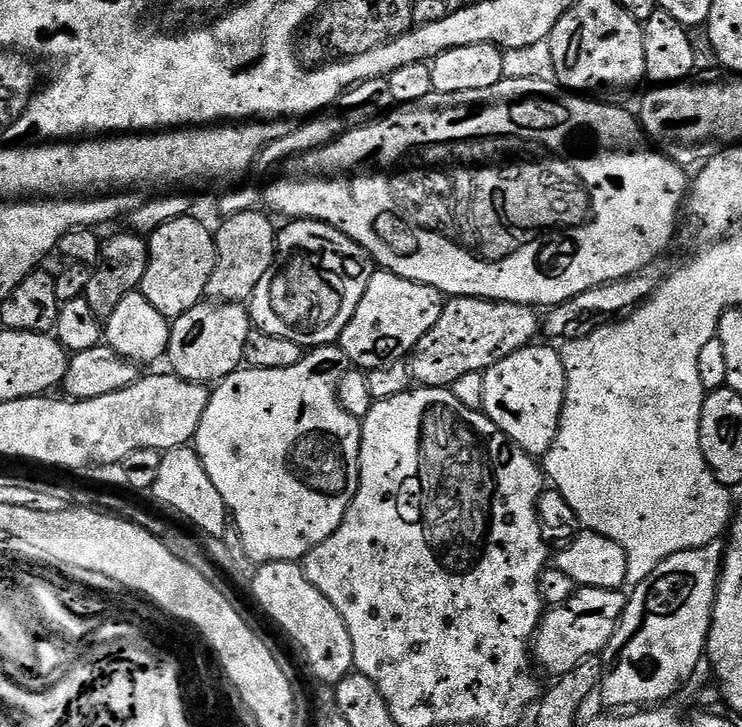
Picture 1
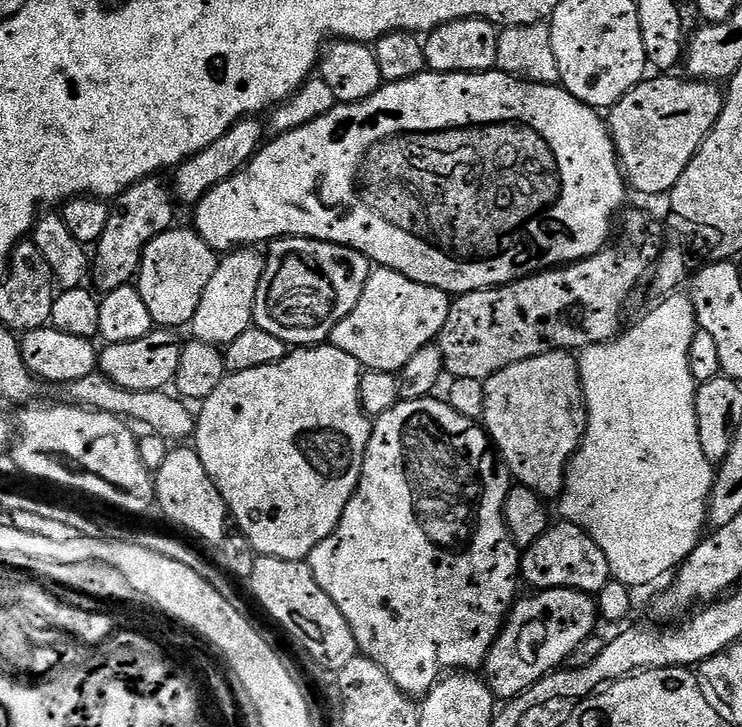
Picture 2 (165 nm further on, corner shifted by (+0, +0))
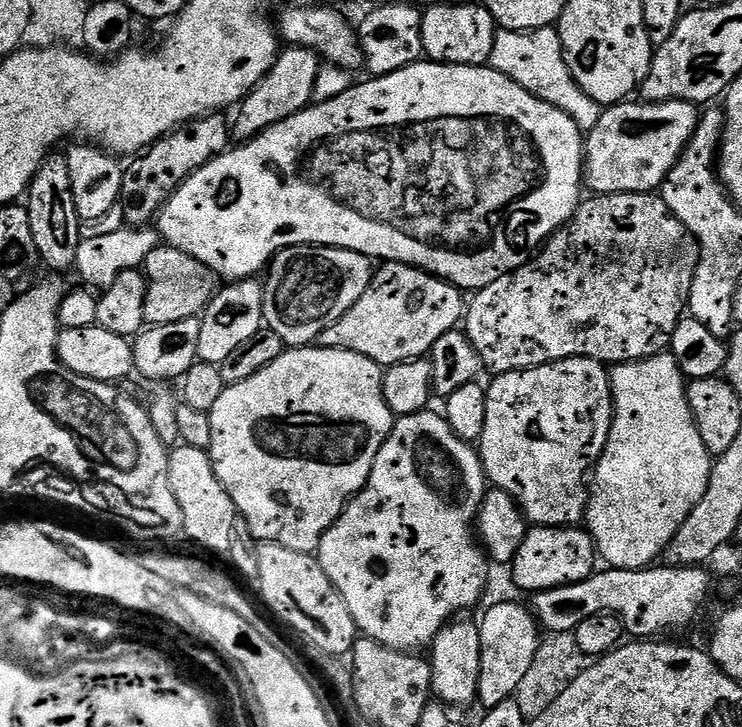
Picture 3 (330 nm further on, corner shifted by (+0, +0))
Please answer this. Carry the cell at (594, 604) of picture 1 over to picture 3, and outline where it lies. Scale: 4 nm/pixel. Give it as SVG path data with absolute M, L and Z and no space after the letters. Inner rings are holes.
M496 604L484 612L484 617L479 617L480 637L482 638L482 654L480 655L480 677L476 695L479 703L485 704L485 709L492 709L499 703L509 699L515 693L516 687L522 681L522 676L530 670L531 663L538 653L542 639L542 629L527 607L520 604Z

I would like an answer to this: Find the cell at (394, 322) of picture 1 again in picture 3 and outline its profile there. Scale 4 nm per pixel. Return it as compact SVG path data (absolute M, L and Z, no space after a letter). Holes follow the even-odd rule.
M390 264L375 269L370 286L338 322L320 335L321 348L345 348L362 354L381 366L419 360L431 353L442 334L453 331L466 312L461 289L439 276L432 276L409 264Z

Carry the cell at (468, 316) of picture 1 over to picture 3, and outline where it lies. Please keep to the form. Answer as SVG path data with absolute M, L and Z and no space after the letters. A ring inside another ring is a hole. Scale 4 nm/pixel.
M615 192L609 196L592 194L581 203L567 224L563 224L554 235L533 255L527 264L508 272L498 282L479 289L466 308L462 320L462 331L474 346L481 365L492 374L502 372L521 372L524 368L537 368L543 364L552 364L555 360L569 360L572 356L588 356L605 366L629 364L632 360L644 360L647 356L659 356L671 345L672 335L685 315L690 298L690 282L694 280L694 270L698 266L700 246L696 238L678 222L678 218L666 206L658 194L651 192Z

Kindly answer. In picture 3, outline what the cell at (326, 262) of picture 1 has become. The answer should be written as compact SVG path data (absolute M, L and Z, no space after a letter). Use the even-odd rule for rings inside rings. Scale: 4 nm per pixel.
M319 246L283 248L266 269L264 324L272 328L285 345L311 345L366 294L373 275L373 261L354 250Z

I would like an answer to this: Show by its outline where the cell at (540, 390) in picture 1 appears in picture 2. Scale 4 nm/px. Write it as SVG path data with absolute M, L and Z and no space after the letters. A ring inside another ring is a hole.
M564 350L544 352L540 356L523 360L514 366L506 366L506 370L484 381L482 424L517 485L534 490L545 498L559 497L564 491L564 473L572 455L580 447L581 426L588 423L588 411L583 406L577 407L577 425L575 418L572 417L572 403L575 400L577 403L580 395L580 370L577 357Z

